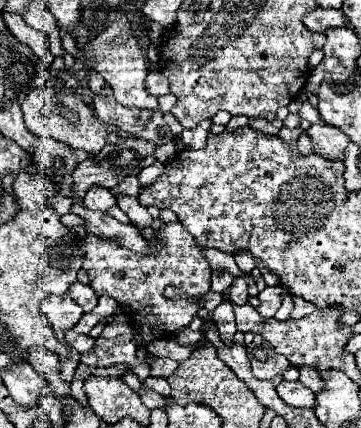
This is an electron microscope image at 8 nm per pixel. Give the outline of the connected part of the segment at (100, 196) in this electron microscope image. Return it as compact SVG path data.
M93 186L85 198L83 198L85 206L89 210L101 210L101 212L107 212L111 206L115 206L115 196L111 190L103 188L103 186Z

